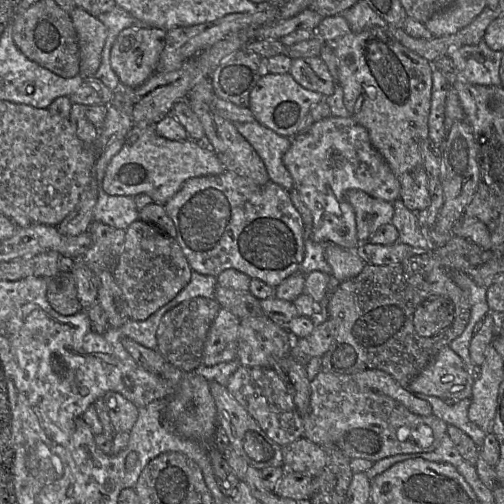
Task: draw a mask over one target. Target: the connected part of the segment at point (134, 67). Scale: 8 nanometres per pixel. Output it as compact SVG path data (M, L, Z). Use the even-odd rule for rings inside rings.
M153 27L126 28L118 34L110 64L123 85L137 88L155 73L165 36L166 31Z

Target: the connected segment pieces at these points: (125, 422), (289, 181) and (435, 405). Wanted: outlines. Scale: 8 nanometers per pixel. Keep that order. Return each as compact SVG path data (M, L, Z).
M114 391L106 392L102 399L114 432L130 433L137 420L139 409L123 395Z
M257 120L233 123L263 160L270 180L290 191L294 187L294 181L283 162L283 156L293 137L280 135Z
M413 393L419 399L427 401L432 407L432 415L436 416L448 425L454 425L470 436L475 444L480 447L483 445L484 438L489 431L469 420L468 408L470 399L463 399L452 405L435 396L429 396L422 393Z

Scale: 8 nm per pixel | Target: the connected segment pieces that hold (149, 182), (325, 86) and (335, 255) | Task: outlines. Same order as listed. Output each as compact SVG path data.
M132 126L122 148L107 166L102 188L109 195L136 196L144 193L164 205L188 179L217 175L225 170L215 152L203 142L193 139L170 140L158 135L155 126Z
M320 56L293 59L289 73L302 87L324 96L331 95L335 90L336 82Z
M334 243L326 247L325 259L332 268L332 276L340 282L357 276L366 265L356 250L347 250Z

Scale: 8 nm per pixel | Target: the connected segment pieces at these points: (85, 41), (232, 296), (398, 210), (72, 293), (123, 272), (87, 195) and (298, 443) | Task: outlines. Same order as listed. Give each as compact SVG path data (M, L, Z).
M75 7L69 16L78 37L79 75L83 78L93 77L101 63L107 28L97 17L79 7Z
M216 284L215 300L239 319L264 316L260 300L250 291L236 291Z
M400 198L392 203L394 215L391 222L399 232L399 241L411 246L414 250L437 248L429 245L429 238L425 236L424 228L418 221L417 213L406 207Z
M71 271L45 278L47 299L57 313L69 316L84 311L77 297L75 278Z
M140 219L125 230L124 250L112 271L129 307L131 320L146 320L168 304L189 283L192 269L175 238Z
M94 178L84 188L74 210L55 226L58 232L65 236L76 236L87 232L93 221L93 211L97 198L97 181Z
M299 438L282 448L283 467L286 471L317 476L326 466L325 449L306 438Z

